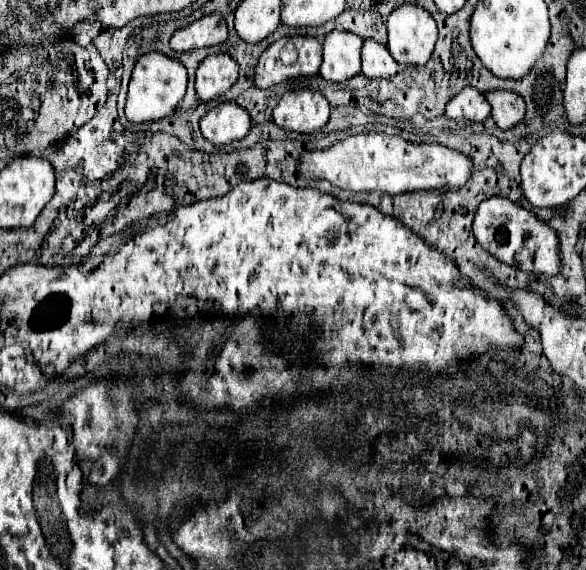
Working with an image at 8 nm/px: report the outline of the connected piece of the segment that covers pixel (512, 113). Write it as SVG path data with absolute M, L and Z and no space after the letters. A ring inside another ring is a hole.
M489 90L485 92L487 102L491 104L491 118L501 130L517 126L525 116L525 102L519 94L507 90Z

